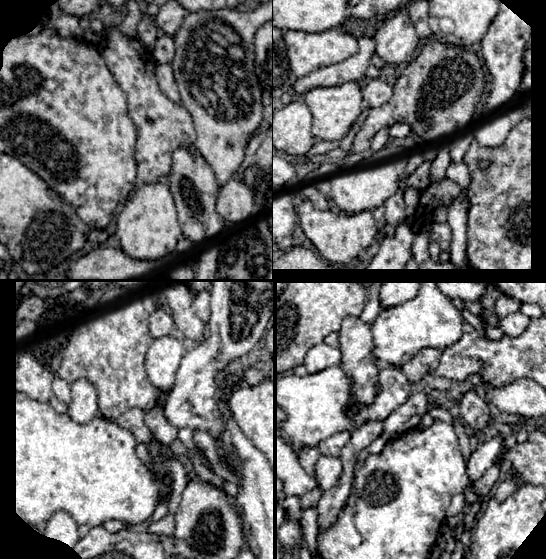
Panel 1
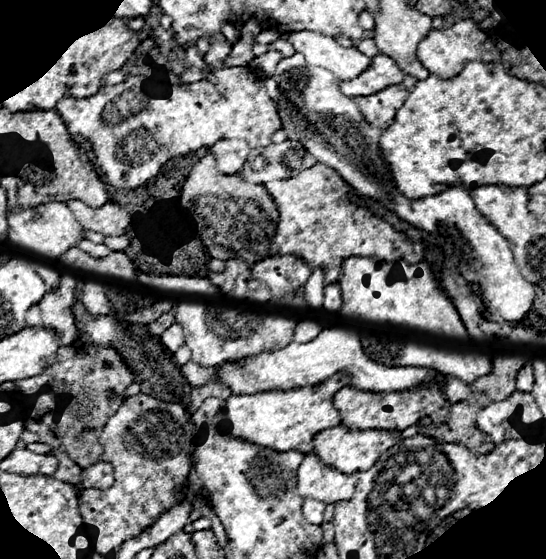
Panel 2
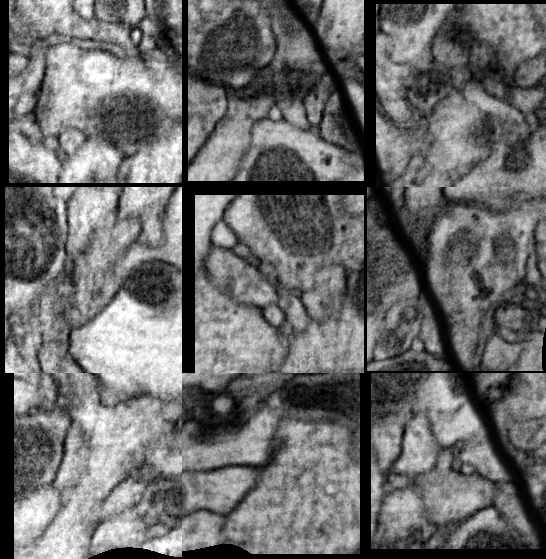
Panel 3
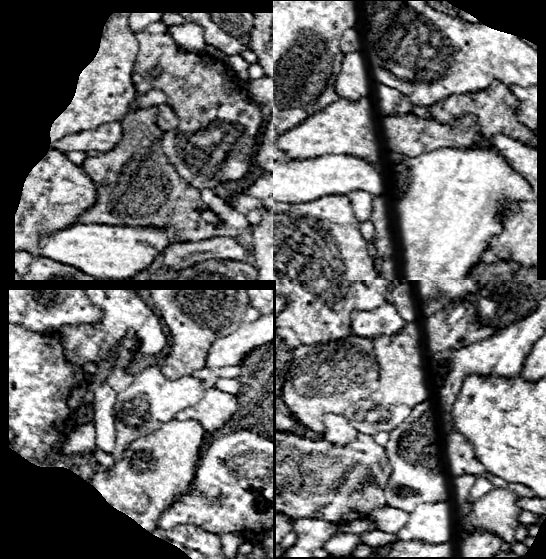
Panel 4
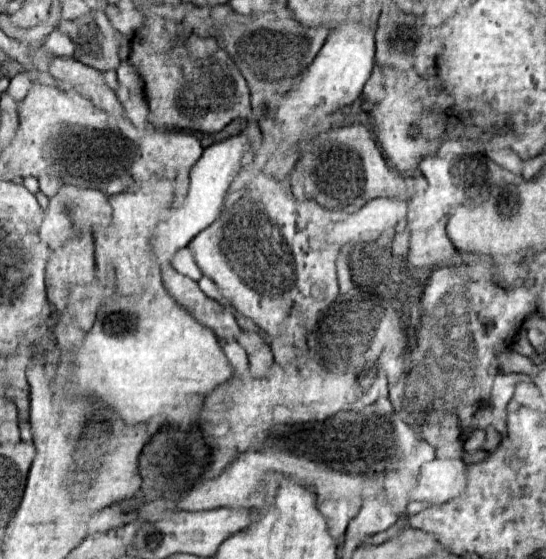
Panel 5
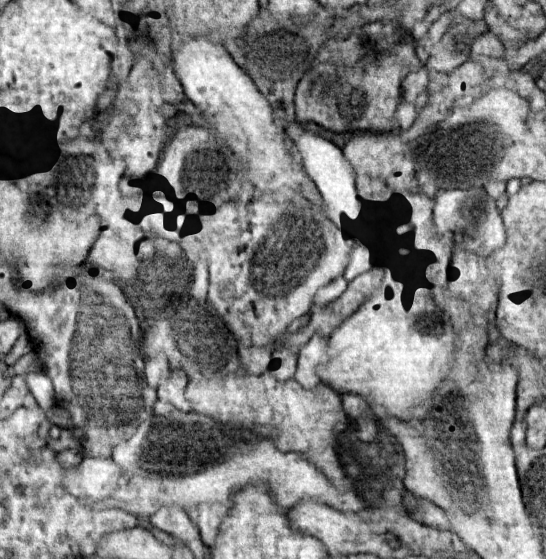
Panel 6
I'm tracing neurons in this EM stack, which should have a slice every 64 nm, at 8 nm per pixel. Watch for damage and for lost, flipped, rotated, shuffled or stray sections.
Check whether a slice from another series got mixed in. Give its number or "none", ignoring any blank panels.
1

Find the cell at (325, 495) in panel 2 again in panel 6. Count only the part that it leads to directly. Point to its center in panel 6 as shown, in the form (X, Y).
(470, 216)

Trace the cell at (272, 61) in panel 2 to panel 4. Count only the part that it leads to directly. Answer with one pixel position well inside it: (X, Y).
(389, 521)

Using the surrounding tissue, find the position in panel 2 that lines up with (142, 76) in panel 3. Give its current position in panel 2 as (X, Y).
(227, 493)

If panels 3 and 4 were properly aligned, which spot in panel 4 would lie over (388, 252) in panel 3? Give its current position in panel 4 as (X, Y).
(310, 366)

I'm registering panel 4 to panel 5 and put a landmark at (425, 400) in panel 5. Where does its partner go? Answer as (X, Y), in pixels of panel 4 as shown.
(360, 475)

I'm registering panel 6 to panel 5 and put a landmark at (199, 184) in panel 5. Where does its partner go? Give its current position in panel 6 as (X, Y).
(346, 184)

